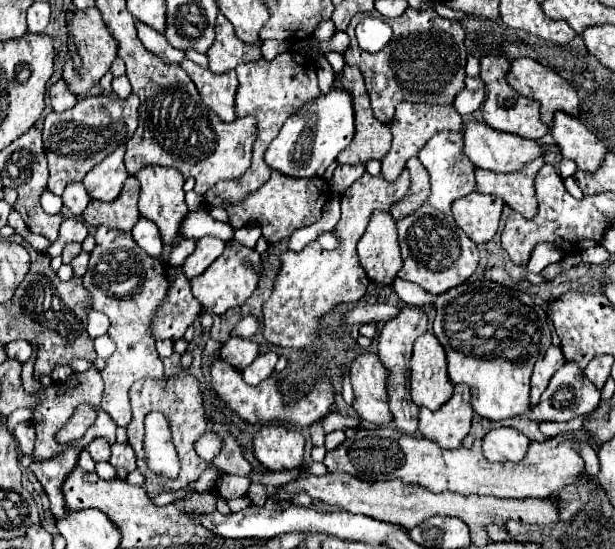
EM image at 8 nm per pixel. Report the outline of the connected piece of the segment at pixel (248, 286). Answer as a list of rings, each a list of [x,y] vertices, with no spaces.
[[[228,241],[224,253],[210,265],[210,269],[206,269],[206,273],[190,281],[192,293],[194,297],[198,297],[198,301],[202,301],[204,309],[222,315],[224,311],[242,305],[254,293],[258,285],[258,271],[256,271],[258,265],[260,265],[260,255],[256,253],[256,249],[244,247],[238,241]]]

